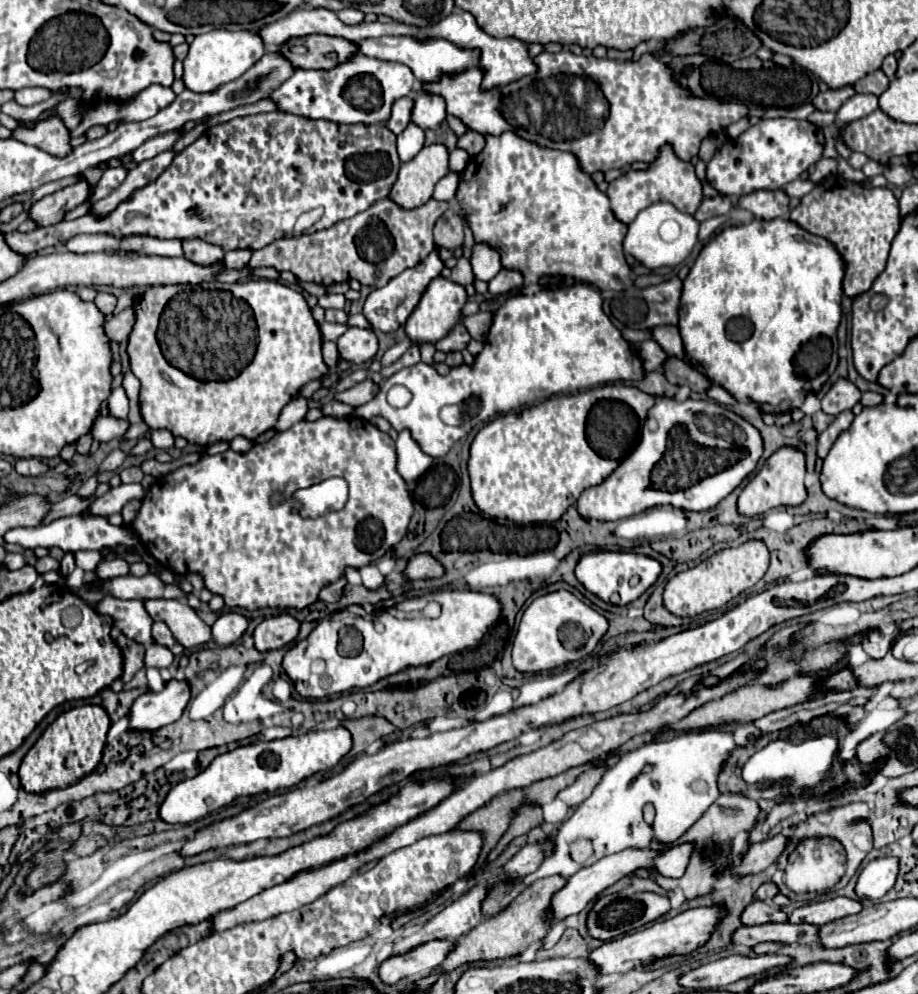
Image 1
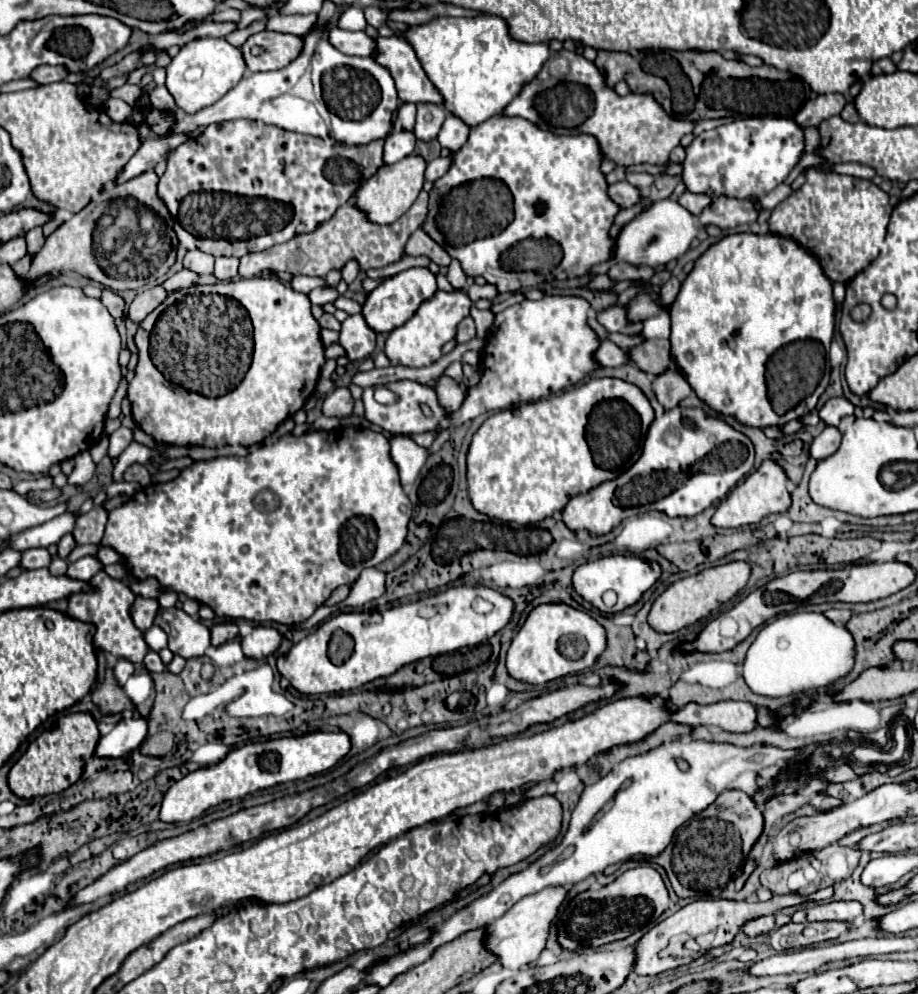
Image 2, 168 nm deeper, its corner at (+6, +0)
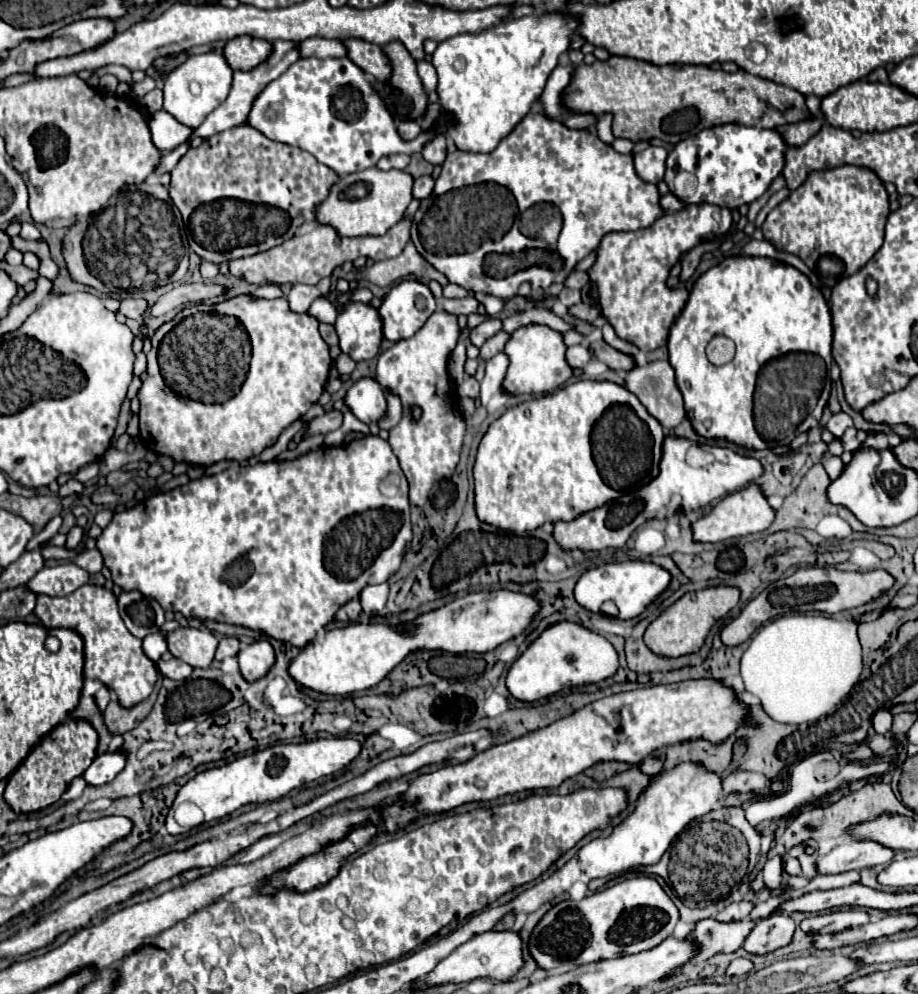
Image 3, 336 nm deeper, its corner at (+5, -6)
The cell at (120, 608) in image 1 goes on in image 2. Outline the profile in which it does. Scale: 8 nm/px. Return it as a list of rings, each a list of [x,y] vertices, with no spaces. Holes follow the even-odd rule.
[[[100,571],[92,579],[92,583],[96,585],[94,593],[78,593],[70,597],[68,615],[72,615],[74,619],[92,623],[96,627],[96,633],[94,633],[96,647],[104,649],[114,657],[124,657],[124,659],[130,659],[132,663],[140,663],[144,655],[150,651],[150,647],[144,641],[144,633],[132,621],[132,605],[136,595],[124,583],[108,577],[104,571]]]

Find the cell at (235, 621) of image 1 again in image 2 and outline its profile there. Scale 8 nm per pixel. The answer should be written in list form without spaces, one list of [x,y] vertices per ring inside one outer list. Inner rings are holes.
[[[218,621],[218,623],[212,625],[210,635],[212,635],[212,645],[218,647],[226,641],[232,641],[238,635],[238,627],[232,621]]]

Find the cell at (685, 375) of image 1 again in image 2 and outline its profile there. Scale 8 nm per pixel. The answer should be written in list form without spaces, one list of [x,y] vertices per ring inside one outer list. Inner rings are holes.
[[[652,339],[644,341],[638,347],[628,349],[632,363],[636,363],[650,379],[662,375],[664,371],[676,371],[676,365],[670,355],[670,341],[668,339]]]

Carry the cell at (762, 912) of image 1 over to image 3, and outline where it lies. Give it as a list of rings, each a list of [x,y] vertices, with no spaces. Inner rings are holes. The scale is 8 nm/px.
[[[773,913],[755,923],[753,931],[745,939],[743,949],[753,955],[767,955],[779,947],[791,943],[795,933],[795,921],[785,913]]]

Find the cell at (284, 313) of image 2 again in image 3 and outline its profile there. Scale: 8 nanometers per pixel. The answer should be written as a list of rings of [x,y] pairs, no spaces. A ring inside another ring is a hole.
[[[239,295],[216,305],[198,304],[181,311],[155,331],[151,337],[153,347],[146,354],[147,379],[139,389],[139,427],[143,445],[157,455],[173,457],[173,461],[203,467],[223,459],[247,461],[261,455],[263,449],[275,445],[285,427],[301,419],[307,409],[319,401],[325,389],[331,357],[317,327],[317,319],[307,313],[293,313],[287,299],[251,301],[247,295]],[[197,312],[235,317],[251,337],[251,371],[247,373],[243,389],[239,389],[231,401],[215,404],[187,401],[187,397],[183,399],[177,393],[171,393],[161,376],[157,360],[161,340],[177,324]]]

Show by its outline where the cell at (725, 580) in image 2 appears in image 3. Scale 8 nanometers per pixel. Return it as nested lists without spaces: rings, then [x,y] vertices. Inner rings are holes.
[[[707,587],[703,591],[691,591],[685,593],[679,601],[675,601],[667,611],[663,611],[645,631],[645,645],[661,657],[681,657],[681,655],[689,655],[689,653],[697,653],[711,627],[725,617],[735,605],[739,603],[739,589],[735,587]]]

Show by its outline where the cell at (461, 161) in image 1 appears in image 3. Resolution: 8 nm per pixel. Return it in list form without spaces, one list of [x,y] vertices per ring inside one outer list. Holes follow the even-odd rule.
[[[423,175],[423,177],[419,177],[419,179],[415,179],[415,183],[413,183],[413,199],[425,199],[425,197],[429,197],[431,195],[431,189],[433,189],[433,179],[431,179],[431,175]]]

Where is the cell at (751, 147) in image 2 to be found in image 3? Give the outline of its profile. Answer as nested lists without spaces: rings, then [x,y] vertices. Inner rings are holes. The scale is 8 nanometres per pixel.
[[[719,125],[715,129],[703,129],[695,137],[679,141],[665,163],[665,183],[673,191],[675,177],[681,171],[697,177],[697,187],[691,197],[683,197],[685,203],[711,203],[717,207],[735,209],[739,205],[759,199],[771,181],[783,171],[783,153],[787,145],[779,133],[771,129],[751,129],[745,125]]]

